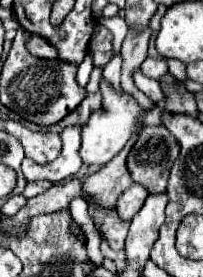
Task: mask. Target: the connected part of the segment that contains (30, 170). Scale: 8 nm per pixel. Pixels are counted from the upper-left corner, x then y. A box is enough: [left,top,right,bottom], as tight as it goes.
[23,127,81,181]

